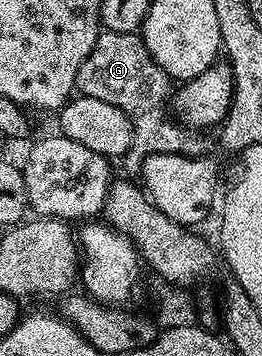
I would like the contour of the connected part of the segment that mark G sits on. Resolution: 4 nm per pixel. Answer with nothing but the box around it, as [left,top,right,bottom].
[75,30,207,165]

